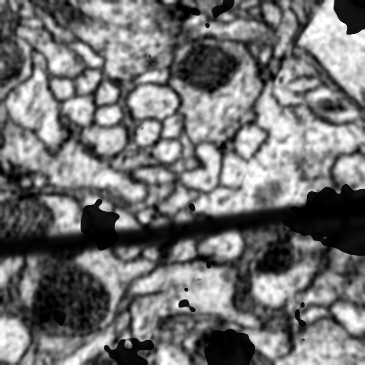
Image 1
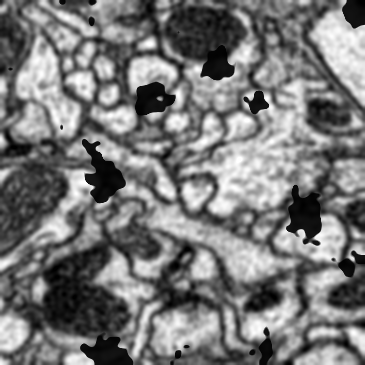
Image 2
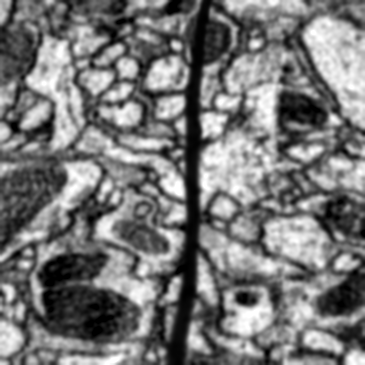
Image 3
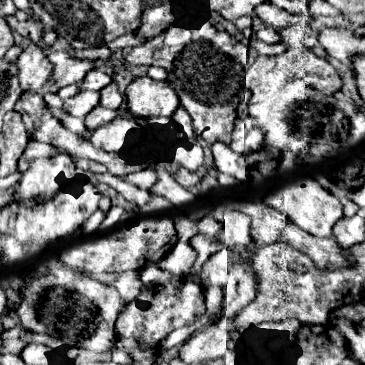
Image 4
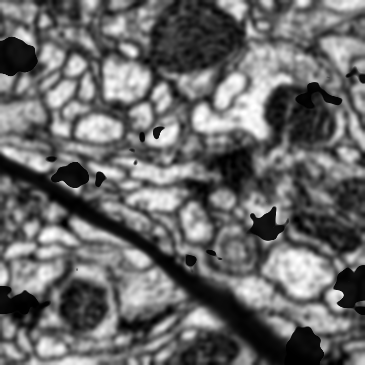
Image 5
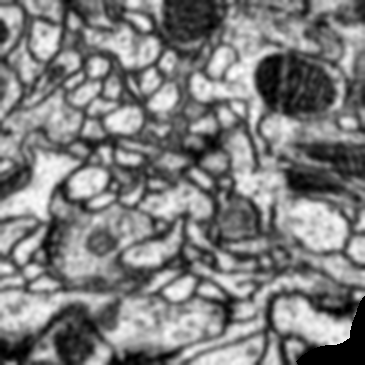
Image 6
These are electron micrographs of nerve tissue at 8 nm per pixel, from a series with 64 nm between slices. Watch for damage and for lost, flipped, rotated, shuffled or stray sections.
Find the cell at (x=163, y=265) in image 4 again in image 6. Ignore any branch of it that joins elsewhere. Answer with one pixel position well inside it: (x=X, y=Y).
(x=208, y=290)

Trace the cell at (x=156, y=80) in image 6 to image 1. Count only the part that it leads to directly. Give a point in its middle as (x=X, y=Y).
(x=148, y=132)

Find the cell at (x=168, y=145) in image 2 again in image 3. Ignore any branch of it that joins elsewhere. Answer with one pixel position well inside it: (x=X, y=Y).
(x=133, y=141)

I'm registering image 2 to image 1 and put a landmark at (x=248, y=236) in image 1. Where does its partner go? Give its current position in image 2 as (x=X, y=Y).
(x=237, y=279)

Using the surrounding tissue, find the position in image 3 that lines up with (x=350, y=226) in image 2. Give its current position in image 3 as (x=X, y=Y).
(x=336, y=230)

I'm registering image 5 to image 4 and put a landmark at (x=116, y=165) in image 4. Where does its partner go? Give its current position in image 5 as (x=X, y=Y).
(x=94, y=157)

